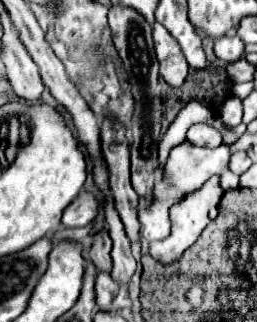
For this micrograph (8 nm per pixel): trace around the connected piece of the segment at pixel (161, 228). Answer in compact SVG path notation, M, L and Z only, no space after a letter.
M188 140L182 142L180 146L174 146L170 150L166 164L162 166L162 180L154 184L154 194L140 198L138 202L138 220L140 220L140 236L146 238L148 242L152 240L164 240L170 236L170 206L176 204L188 193L200 190L208 178L220 175L223 178L223 188L225 191L239 187L239 176L231 172L227 165L230 160L228 148L218 146L218 148L200 148L190 144Z

